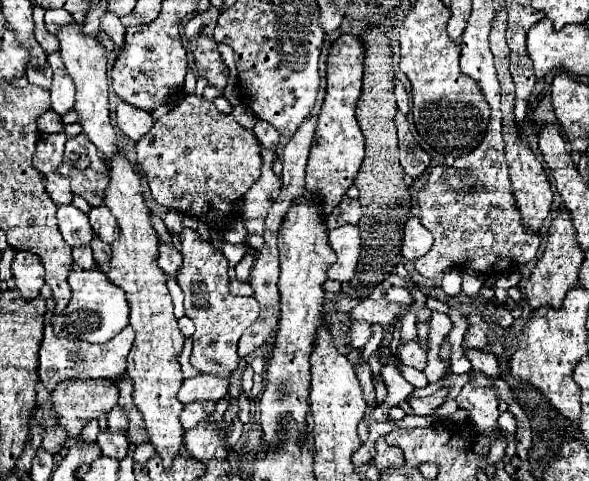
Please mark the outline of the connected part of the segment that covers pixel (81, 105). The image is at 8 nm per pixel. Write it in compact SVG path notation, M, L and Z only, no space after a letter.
M79 23L63 25L59 27L59 45L63 63L73 77L73 83L77 87L75 95L75 111L79 115L79 125L83 127L83 133L89 137L89 141L101 151L103 159L111 159L117 153L117 135L113 125L109 123L109 79L107 79L107 55L99 41L95 37L83 37Z

